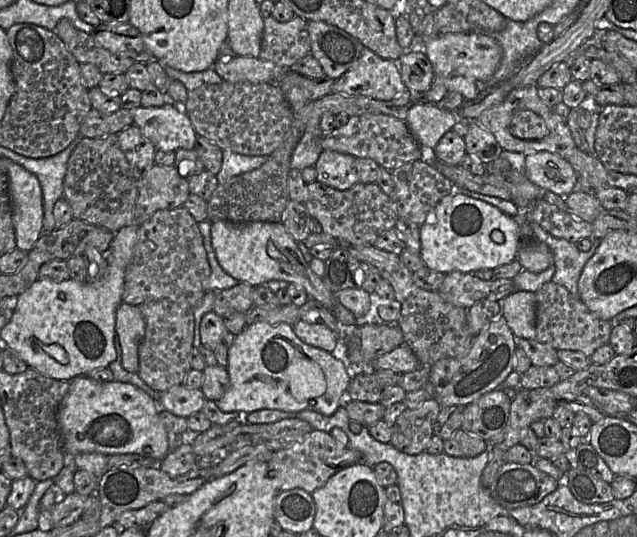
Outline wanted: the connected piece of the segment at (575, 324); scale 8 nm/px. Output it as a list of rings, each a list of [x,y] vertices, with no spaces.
[[[552,281],[536,293],[536,340],[555,350],[579,351],[590,357],[596,349],[607,345],[613,329],[611,321],[601,319],[579,297],[574,297],[564,286]]]

